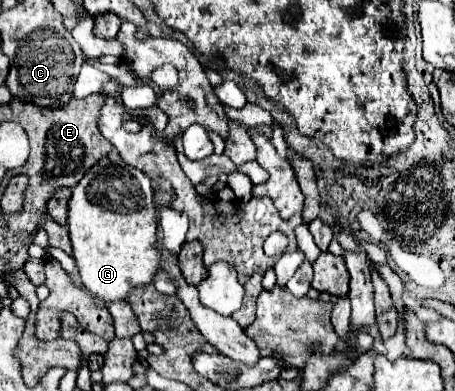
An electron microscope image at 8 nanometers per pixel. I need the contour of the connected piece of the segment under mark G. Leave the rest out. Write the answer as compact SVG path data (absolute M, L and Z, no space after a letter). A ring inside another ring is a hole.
M106 156L94 164L84 178L72 188L72 198L68 202L68 230L74 248L74 260L82 276L82 284L102 302L124 300L134 286L144 286L152 282L152 276L160 270L160 258L154 248L158 240L156 208L152 202L152 180L142 174L142 170L128 166L116 156Z

